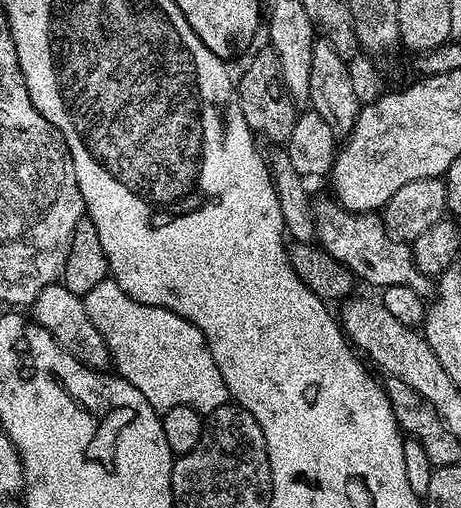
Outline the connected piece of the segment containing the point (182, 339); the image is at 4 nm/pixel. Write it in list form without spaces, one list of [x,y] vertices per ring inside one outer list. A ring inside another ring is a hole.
[[[111,277],[94,285],[82,298],[94,329],[106,341],[111,366],[150,401],[156,412],[189,407],[207,413],[229,402],[226,381],[222,381],[222,373],[218,373],[218,365],[214,365],[208,343],[196,324],[164,307],[134,301]]]

